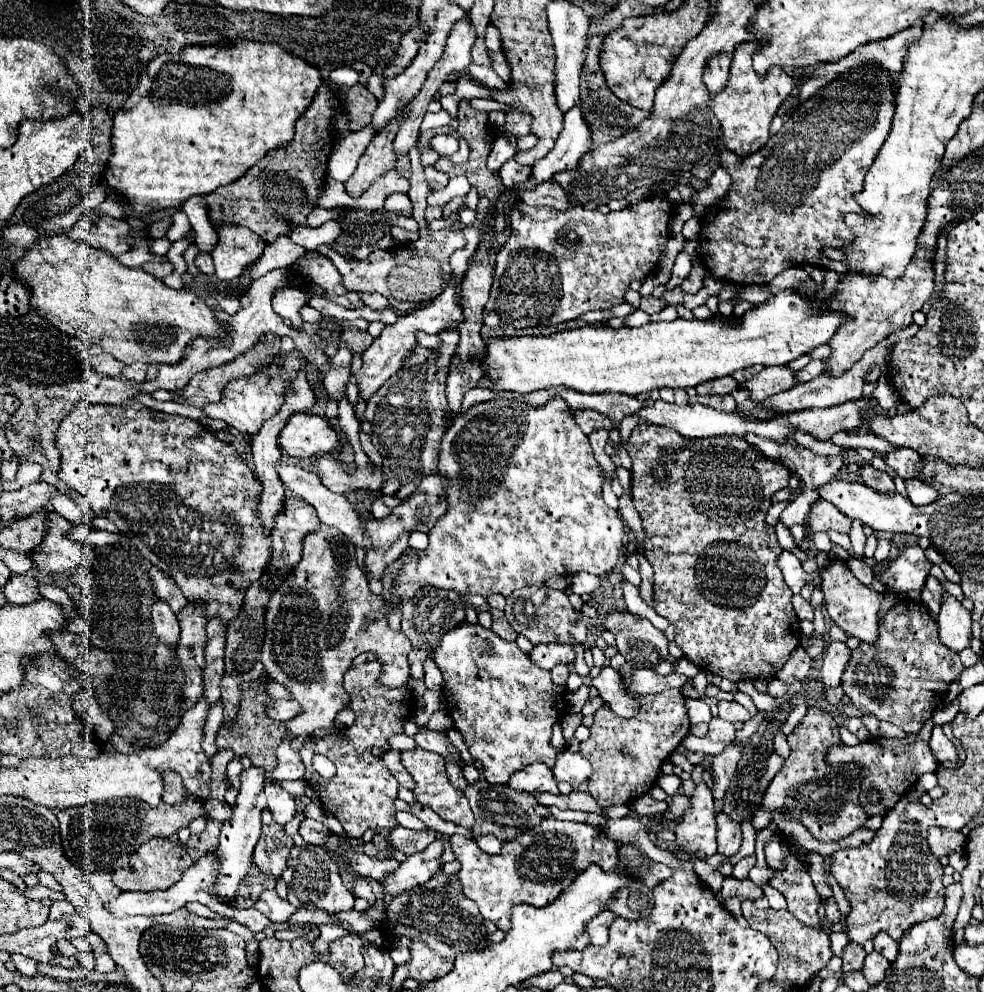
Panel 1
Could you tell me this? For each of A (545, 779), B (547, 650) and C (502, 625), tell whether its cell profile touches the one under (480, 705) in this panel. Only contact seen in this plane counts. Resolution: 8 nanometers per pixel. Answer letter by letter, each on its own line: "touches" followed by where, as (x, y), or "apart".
A: touches (528, 765)
B: touches (538, 664)
C: touches (501, 637)

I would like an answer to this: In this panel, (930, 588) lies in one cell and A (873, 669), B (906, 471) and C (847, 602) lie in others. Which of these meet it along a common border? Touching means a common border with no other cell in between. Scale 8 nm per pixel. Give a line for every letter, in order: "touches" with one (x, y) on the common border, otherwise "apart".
A: touches (929, 612)
B: apart
C: apart

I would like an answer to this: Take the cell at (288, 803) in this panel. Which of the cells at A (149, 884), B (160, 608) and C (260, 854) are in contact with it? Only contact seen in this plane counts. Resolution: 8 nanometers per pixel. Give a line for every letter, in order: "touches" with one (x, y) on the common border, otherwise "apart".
A: apart
B: apart
C: touches (273, 819)

